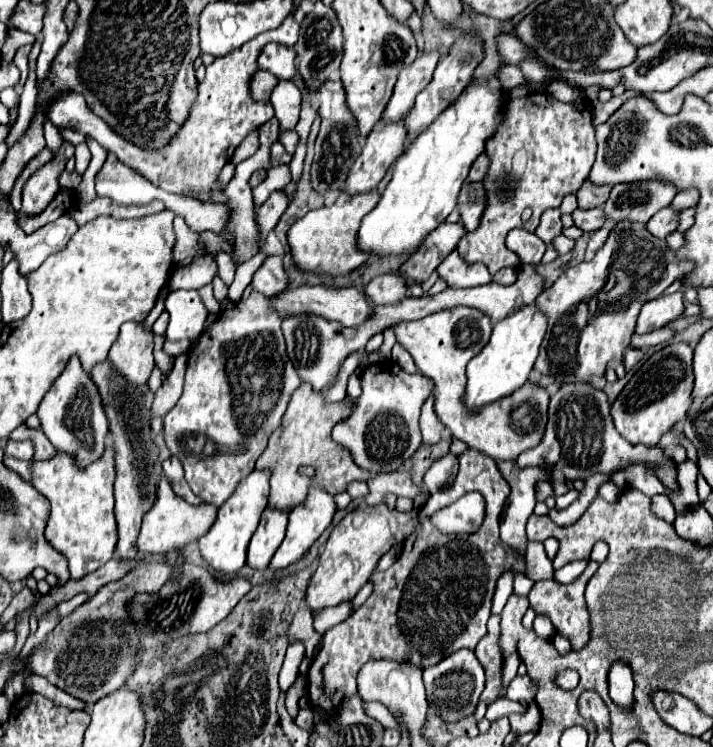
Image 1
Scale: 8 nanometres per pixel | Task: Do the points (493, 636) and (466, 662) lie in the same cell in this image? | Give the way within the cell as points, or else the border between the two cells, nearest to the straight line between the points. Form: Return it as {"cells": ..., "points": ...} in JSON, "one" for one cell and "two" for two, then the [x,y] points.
{"cells":"two","points":[[475,651],[476,658],[478,658],[480,664],[484,667],[485,672],[485,688],[482,692],[482,695],[480,696],[479,701]]}

